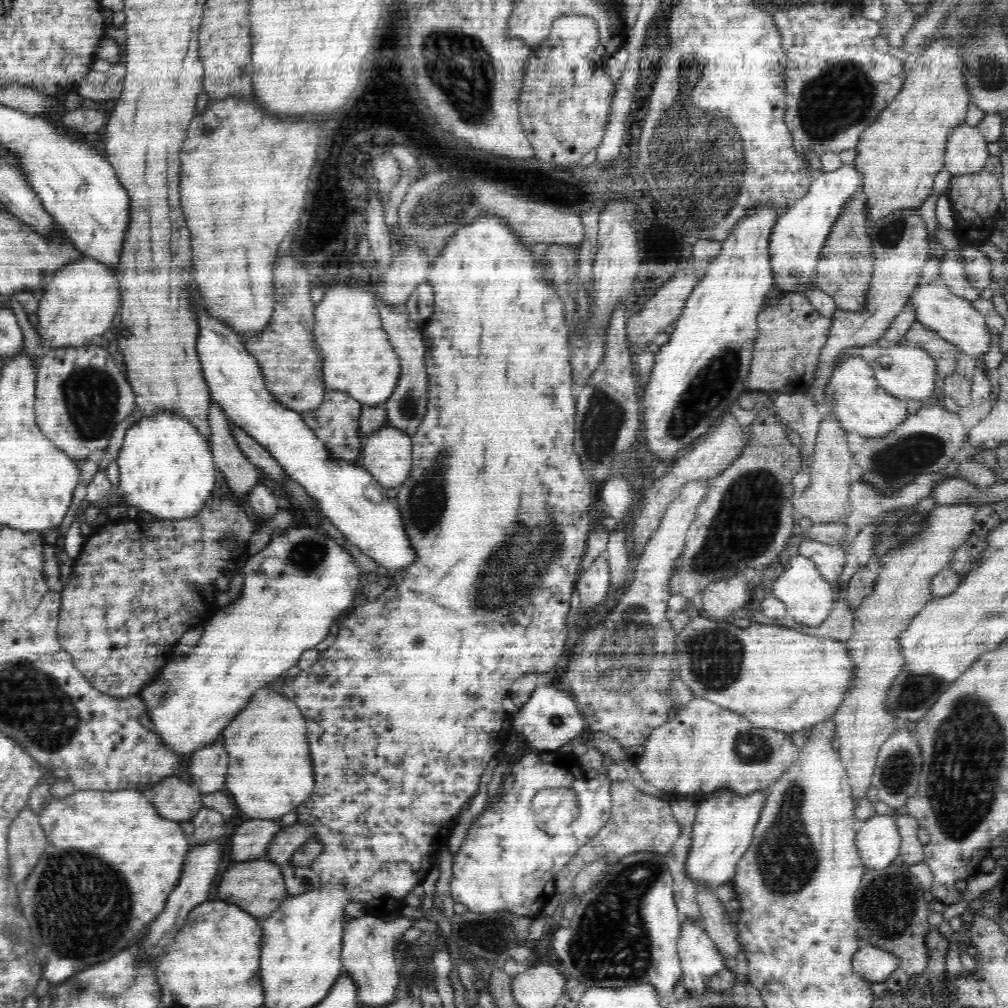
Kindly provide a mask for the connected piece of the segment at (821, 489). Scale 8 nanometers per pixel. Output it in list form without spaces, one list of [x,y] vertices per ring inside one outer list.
[[[825,412],[825,417],[819,424],[812,464],[807,468],[810,475],[809,484],[800,497],[792,498],[791,503],[796,511],[802,513],[802,518],[810,518],[814,523],[837,523],[845,514],[844,508],[849,500],[850,474],[852,452],[848,447],[846,430],[840,427],[838,417],[832,412]]]

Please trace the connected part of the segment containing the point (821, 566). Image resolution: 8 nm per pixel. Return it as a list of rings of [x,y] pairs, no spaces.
[[[799,539],[799,554],[816,563],[820,575],[835,585],[845,567],[845,550],[810,539]]]

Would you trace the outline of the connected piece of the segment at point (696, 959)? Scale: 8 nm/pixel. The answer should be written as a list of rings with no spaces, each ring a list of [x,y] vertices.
[[[698,920],[682,923],[677,949],[683,970],[682,984],[691,996],[702,996],[709,990],[706,987],[708,978],[725,969],[723,954]]]

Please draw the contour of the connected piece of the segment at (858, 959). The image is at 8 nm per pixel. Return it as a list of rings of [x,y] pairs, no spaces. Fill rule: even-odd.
[[[861,943],[852,957],[852,968],[856,974],[870,983],[885,982],[898,966],[892,953],[878,947]]]

